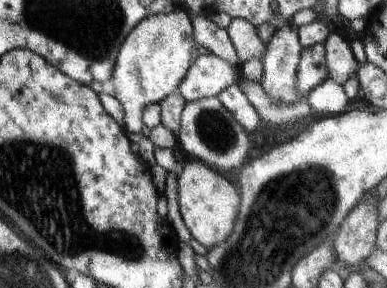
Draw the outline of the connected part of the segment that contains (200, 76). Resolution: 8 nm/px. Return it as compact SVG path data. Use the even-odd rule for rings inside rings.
M196 55L191 68L178 89L186 102L218 97L218 94L236 83L239 71L215 55Z

